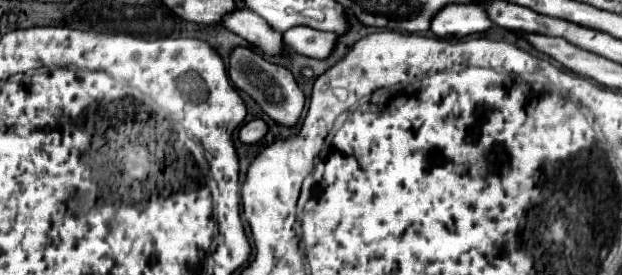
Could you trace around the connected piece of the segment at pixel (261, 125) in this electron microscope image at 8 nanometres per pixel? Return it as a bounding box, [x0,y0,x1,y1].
[239,119,269,143]

